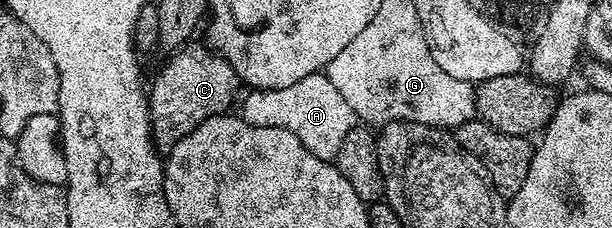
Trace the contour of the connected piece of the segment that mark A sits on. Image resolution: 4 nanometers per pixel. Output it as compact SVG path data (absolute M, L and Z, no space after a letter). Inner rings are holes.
M316 72L300 78L284 89L269 92L272 94L272 127L289 129L310 153L333 162L346 135L356 123L341 91L334 88L325 74Z

